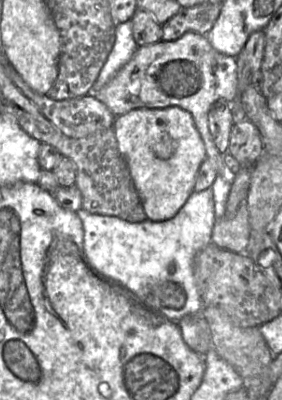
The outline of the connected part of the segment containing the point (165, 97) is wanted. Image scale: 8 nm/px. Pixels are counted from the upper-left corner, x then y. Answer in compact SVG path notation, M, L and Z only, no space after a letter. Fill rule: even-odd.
M188 32L174 41L159 41L152 45L138 47L129 60L116 75L95 96L104 103L115 117L138 108L179 107L188 111L194 120L210 160L219 176L227 181L233 181L236 174L230 172L223 162L222 154L218 151L208 128L208 114L217 101L233 102L239 97L237 83L236 58L224 55L215 50L206 35Z

